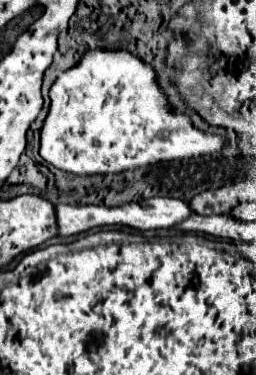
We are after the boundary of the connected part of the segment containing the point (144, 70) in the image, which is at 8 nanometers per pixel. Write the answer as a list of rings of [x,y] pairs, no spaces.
[[[92,48],[88,50],[80,64],[66,70],[64,74],[58,76],[58,80],[52,84],[50,88],[50,110],[48,110],[48,116],[44,120],[44,126],[42,126],[42,132],[40,132],[40,156],[64,170],[64,172],[72,172],[72,174],[116,174],[116,172],[124,172],[124,170],[130,170],[130,168],[140,168],[140,166],[150,166],[150,164],[156,164],[156,162],[162,162],[162,160],[176,160],[176,158],[192,158],[192,156],[200,156],[200,154],[210,154],[210,152],[218,152],[224,144],[224,138],[220,134],[210,134],[210,132],[200,132],[192,126],[192,122],[188,120],[188,116],[184,112],[170,112],[166,110],[166,100],[154,80],[154,70],[144,64],[140,58],[136,58],[136,54],[132,52],[126,52],[126,50],[100,50],[100,48]]]

